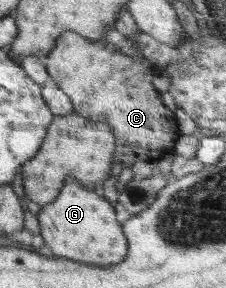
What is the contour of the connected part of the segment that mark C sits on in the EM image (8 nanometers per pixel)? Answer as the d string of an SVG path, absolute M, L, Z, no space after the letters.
M65 31L57 39L56 45L45 59L45 68L49 77L61 89L72 102L73 110L80 116L100 123L110 123L114 131L118 131L118 149L115 159L118 165L130 167L138 161L158 160L166 153L172 153L172 147L180 135L176 125L175 113L164 107L160 93L152 87L152 74L154 69L146 61L131 58L124 55L120 48L108 43L105 39L93 41L78 35L73 31Z

